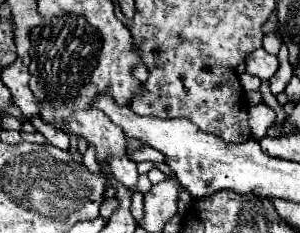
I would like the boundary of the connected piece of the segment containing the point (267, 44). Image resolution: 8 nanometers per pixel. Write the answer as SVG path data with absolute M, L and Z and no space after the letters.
M269 33L269 35L265 35L263 47L265 47L269 53L277 55L279 49L281 49L281 35L279 35L279 33Z

